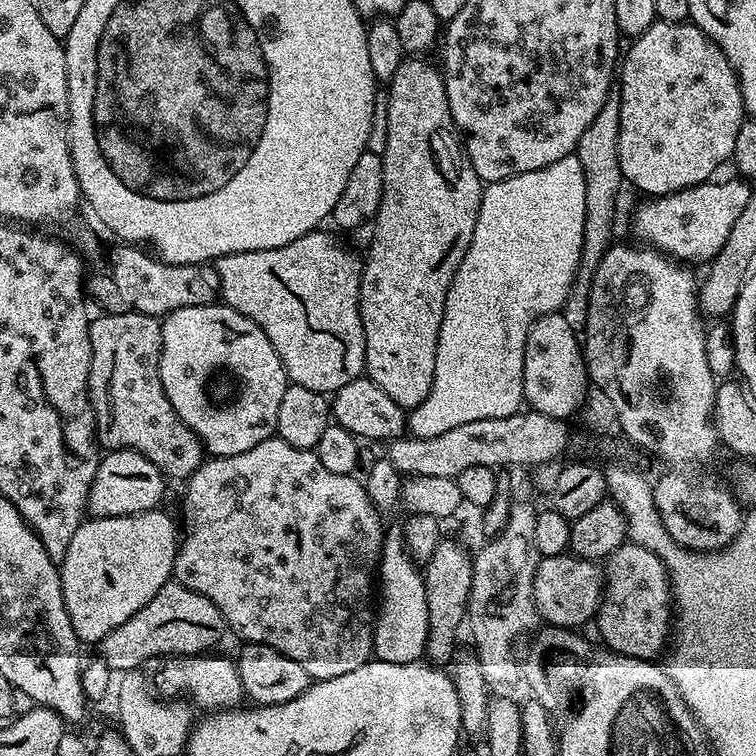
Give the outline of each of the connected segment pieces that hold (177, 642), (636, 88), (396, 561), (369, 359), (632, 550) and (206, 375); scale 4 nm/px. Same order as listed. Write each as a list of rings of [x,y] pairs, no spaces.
[[[169,582],[138,610],[122,626],[110,630],[106,638],[98,645],[99,659],[105,660],[113,669],[124,673],[139,669],[147,660],[159,658],[179,658],[181,656],[199,656],[213,651],[212,648],[226,636],[226,625],[218,606],[202,594],[186,586]]]
[[[657,19],[629,44],[632,45],[629,48],[627,45],[618,68],[621,177],[627,183],[629,180],[638,191],[645,192],[643,195],[648,198],[711,181],[717,175],[715,172],[731,161],[734,141],[746,119],[740,83],[726,54],[697,24],[691,22],[675,24]]]
[[[389,531],[380,549],[378,565],[378,607],[372,630],[375,659],[391,664],[415,664],[424,656],[427,633],[426,586],[421,569],[404,548],[403,535],[399,531]]]
[[[404,58],[398,70],[395,71],[392,80],[386,84],[388,89],[388,129],[384,132],[384,148],[382,147],[382,202],[378,206],[374,217],[376,229],[372,232],[372,245],[368,248],[368,257],[362,260],[360,274],[360,317],[362,318],[362,330],[364,331],[364,372],[369,380],[373,380],[398,406],[405,410],[411,410],[420,405],[430,394],[430,386],[434,382],[434,362],[436,361],[436,343],[440,333],[440,323],[444,317],[446,306],[446,294],[450,290],[450,282],[470,246],[470,238],[474,238],[474,226],[478,222],[478,210],[480,199],[484,193],[482,181],[474,170],[474,166],[468,161],[468,153],[464,151],[461,133],[450,114],[450,106],[446,98],[446,86],[439,67],[427,64],[424,58]]]
[[[625,542],[614,549],[606,559],[602,568],[604,591],[599,608],[596,610],[594,625],[604,639],[603,647],[618,656],[626,656],[629,660],[655,661],[660,651],[665,651],[674,628],[674,605],[672,588],[668,584],[668,572],[664,563],[650,550],[631,542]]]
[[[217,302],[206,306],[186,306],[163,317],[160,377],[162,390],[182,422],[213,457],[242,454],[264,440],[276,436],[278,406],[289,386],[288,375],[266,334],[250,318],[238,314],[228,304]]]

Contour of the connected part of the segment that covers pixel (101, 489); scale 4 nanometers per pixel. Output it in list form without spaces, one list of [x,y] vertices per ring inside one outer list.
[[[117,448],[109,451],[101,459],[98,470],[94,474],[94,482],[90,486],[87,511],[93,517],[129,516],[142,514],[161,507],[160,499],[164,496],[164,473],[150,462],[141,452],[133,448]]]

